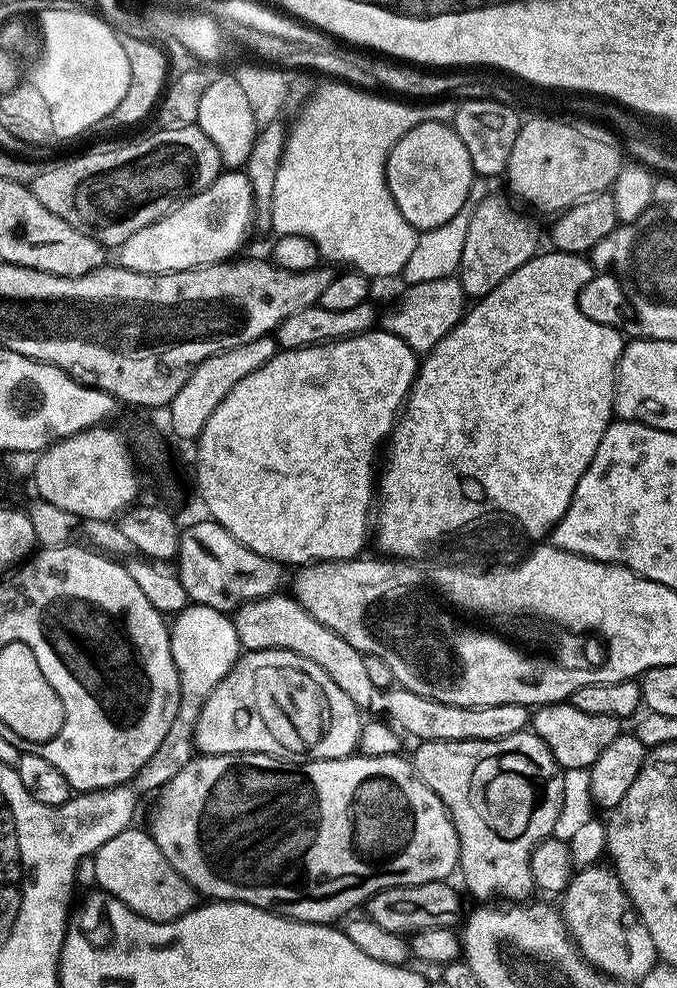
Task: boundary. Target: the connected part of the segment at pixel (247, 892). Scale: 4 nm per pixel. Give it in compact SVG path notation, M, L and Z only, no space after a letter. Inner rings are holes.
M237 752L235 756L210 756L207 754L197 755L188 761L188 764L182 768L174 776L170 783L165 784L159 789L158 796L160 801L156 804L156 813L152 816L152 828L150 827L150 835L152 840L157 844L158 850L169 860L170 866L183 876L188 883L195 888L201 897L211 898L216 902L239 902L242 904L252 904L255 908L267 908L279 915L287 916L294 920L300 920L304 924L326 924L331 925L336 922L339 916L347 917L355 904L363 905L369 896L373 896L375 892L381 892L387 888L405 888L411 884L425 884L431 880L449 879L448 875L453 871L457 871L460 862L460 838L456 833L456 826L452 821L452 816L448 813L448 807L438 798L438 794L434 794L434 790L430 790L430 786L426 786L426 782L422 782L422 778L417 776L416 769L411 763L408 764L403 760L403 755L394 756L366 756L363 754L353 754L342 758L341 760L306 760L300 763L289 762L286 760L275 760L272 756L266 754L258 754L257 752Z

